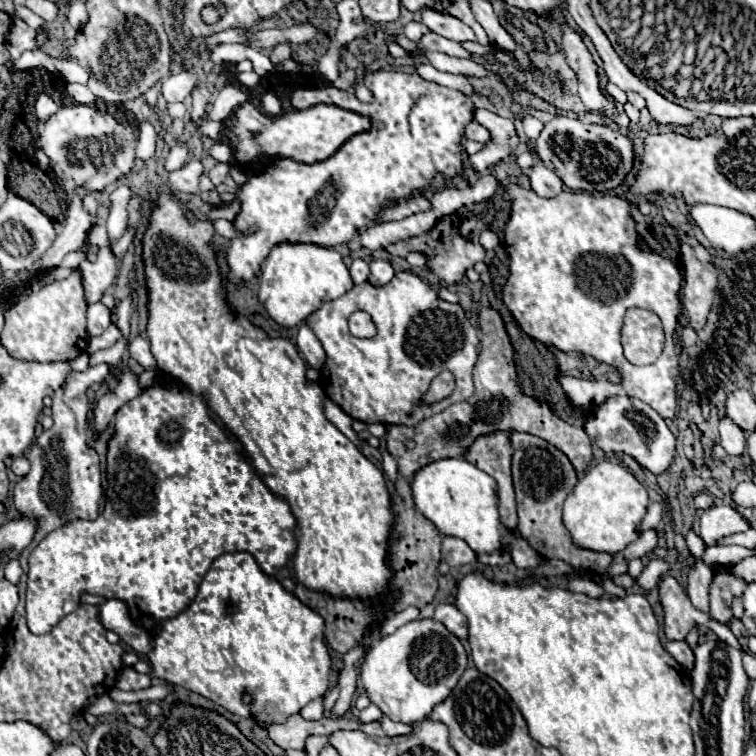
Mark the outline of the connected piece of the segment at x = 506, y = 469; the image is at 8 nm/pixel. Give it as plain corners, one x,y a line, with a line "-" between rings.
494,432
478,436
470,444
470,450
466,450
464,458
498,482
500,520
510,532
514,532
518,516
516,516
516,500
510,474
510,458
512,458
510,434
512,432

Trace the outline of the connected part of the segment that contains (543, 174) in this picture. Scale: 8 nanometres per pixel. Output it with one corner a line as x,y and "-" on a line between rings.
544,164
532,166
528,176
530,176
532,190
542,198
554,198
562,192
562,186
564,186
562,180
552,170
548,170

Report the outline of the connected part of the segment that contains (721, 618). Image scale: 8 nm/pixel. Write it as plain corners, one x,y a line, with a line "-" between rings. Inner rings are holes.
718,570
710,586
710,616
716,622
726,624
732,618
732,598
742,596
744,588
746,582
734,578
726,570

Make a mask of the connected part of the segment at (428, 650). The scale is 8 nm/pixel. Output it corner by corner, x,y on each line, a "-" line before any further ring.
434,618
412,620
394,634
382,636
372,644
360,662
360,682
370,702
390,720
416,724
430,716
432,708
448,698
468,666
462,642

